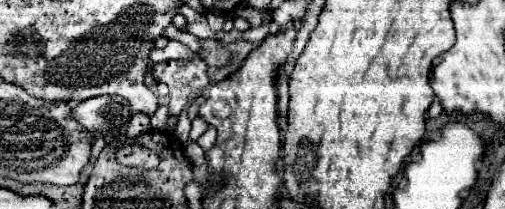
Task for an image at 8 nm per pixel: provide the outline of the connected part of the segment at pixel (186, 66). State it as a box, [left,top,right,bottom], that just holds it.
[152,60,210,128]

